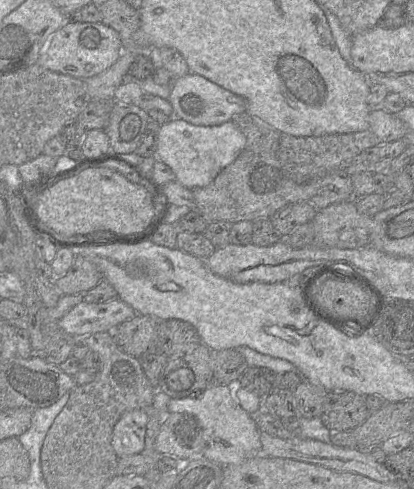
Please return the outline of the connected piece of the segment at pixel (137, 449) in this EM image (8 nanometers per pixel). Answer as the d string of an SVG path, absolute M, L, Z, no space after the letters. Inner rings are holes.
M145 409L123 413L112 435L112 446L118 457L139 454L144 450L147 423L148 414Z

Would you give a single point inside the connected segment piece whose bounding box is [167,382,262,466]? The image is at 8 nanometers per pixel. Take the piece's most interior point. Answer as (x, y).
(232, 435)

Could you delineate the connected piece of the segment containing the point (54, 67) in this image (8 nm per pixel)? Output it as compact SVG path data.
M67 21L41 46L36 64L43 68L79 79L96 76L110 68L122 54L118 33L103 23Z

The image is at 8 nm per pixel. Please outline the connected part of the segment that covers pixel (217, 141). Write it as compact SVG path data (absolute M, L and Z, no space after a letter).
M174 117L160 126L156 156L171 169L175 181L192 190L210 185L239 156L245 145L246 136L234 121L216 126L197 126Z

